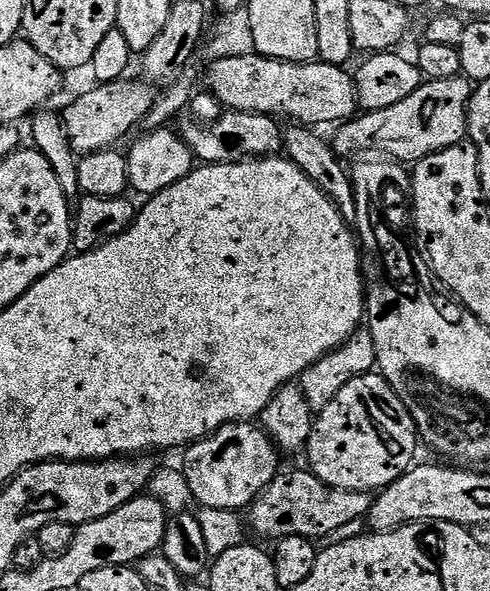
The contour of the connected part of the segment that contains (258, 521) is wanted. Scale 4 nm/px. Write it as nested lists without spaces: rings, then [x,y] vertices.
[[[309,468],[294,469],[291,473],[279,472],[264,487],[264,491],[248,506],[248,525],[262,537],[291,537],[300,535],[311,539],[326,537],[346,529],[357,517],[365,518],[370,511],[371,494],[347,489],[333,489],[319,479]]]

